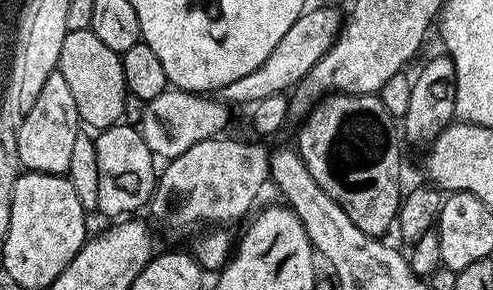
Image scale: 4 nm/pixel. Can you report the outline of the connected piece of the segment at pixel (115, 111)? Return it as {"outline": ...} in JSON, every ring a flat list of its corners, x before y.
{"outline":[[68,30,65,44,61,44,61,56,57,71,65,76,69,83,69,92,73,92,73,100,77,104,79,121,84,127,98,132,110,126,118,126,124,121,127,85,123,75,123,59,113,48,109,48,101,40,97,40,94,32,89,30]]}

